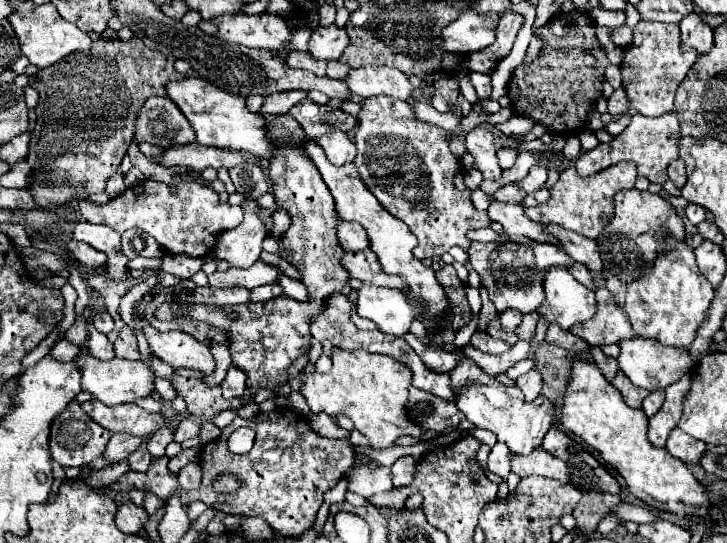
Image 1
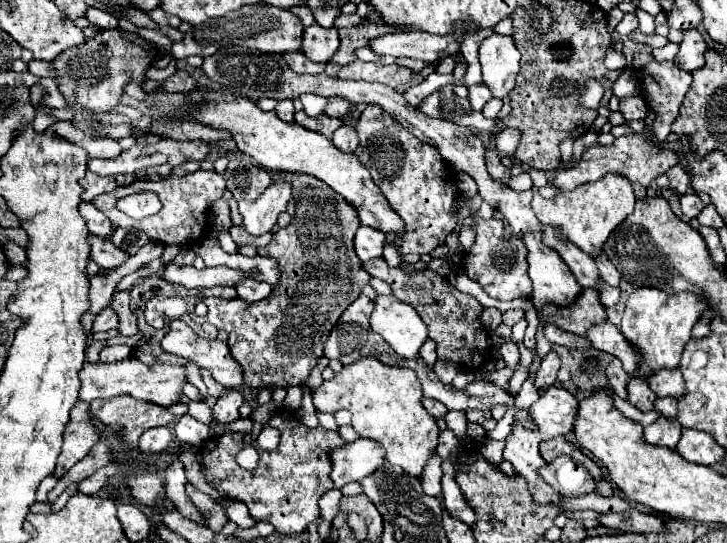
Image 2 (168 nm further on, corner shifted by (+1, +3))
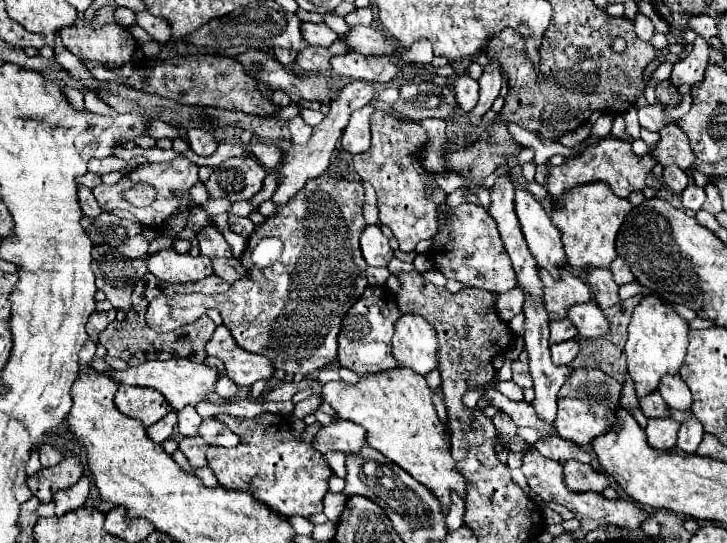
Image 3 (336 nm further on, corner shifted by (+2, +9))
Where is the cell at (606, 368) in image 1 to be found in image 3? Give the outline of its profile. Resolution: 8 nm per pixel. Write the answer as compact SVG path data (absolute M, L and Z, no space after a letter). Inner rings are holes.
M628 374L624 376L626 380L624 380L624 384L622 384L622 394L620 394L620 404L626 408L626 410L630 410L630 414L638 420L638 424L644 428L646 426L646 418L642 416L642 412L640 412L640 406L638 406L638 398L636 398L636 390L634 390L634 386L632 386L632 380L628 378Z

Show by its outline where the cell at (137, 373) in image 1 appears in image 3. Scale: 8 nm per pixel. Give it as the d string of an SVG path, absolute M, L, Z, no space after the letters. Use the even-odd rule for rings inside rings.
M172 358L172 360L164 360L164 362L162 360L150 360L150 362L144 362L140 366L128 366L126 370L106 370L104 374L108 374L118 384L154 388L160 394L164 394L164 398L176 410L180 410L188 404L190 406L198 404L200 400L204 400L206 394L214 392L214 384L216 384L216 370L214 368L190 362L186 358Z

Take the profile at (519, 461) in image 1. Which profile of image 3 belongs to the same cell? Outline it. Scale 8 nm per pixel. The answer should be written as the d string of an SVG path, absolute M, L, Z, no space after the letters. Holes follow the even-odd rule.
M568 460L564 462L564 484L572 492L602 492L610 482L606 474L596 472L590 464Z

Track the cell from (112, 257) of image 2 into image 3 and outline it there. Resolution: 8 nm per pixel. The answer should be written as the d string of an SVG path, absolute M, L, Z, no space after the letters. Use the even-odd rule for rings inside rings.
M140 234L140 236L134 236L134 238L128 238L126 242L122 242L118 246L118 252L124 254L126 258L144 258L146 256L146 250L148 250L148 242L146 238Z

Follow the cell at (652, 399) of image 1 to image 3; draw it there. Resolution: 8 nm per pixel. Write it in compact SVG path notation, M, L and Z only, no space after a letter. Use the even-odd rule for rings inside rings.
M684 410L684 422L680 424L680 430L678 430L678 442L676 446L688 454L694 454L696 452L696 446L700 444L700 438L704 434L704 428L700 426L700 422L696 422L694 414L690 410Z

